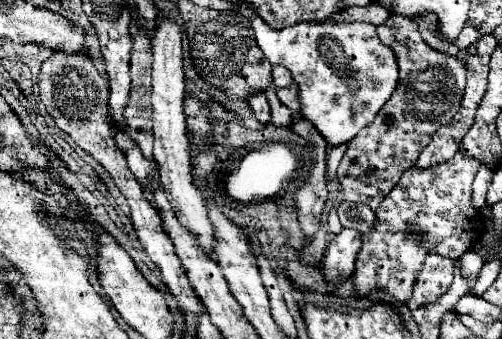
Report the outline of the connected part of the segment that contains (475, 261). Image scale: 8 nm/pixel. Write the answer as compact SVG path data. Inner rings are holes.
M469 250L467 254L461 256L461 268L463 268L463 274L469 278L469 284L473 286L475 278L479 276L479 270L483 268L483 260L473 250Z

